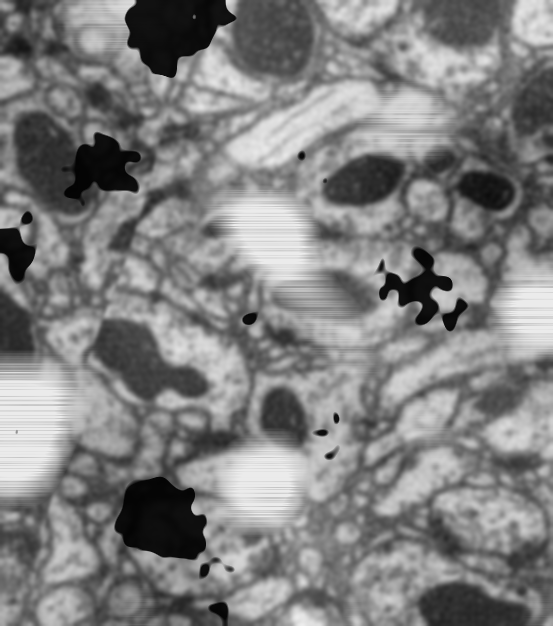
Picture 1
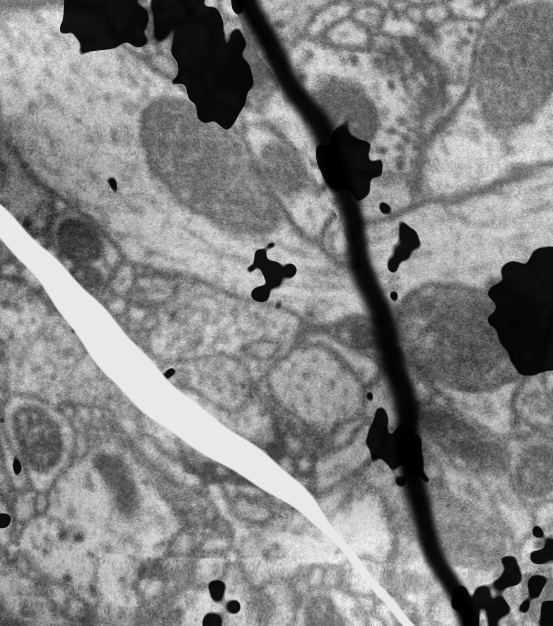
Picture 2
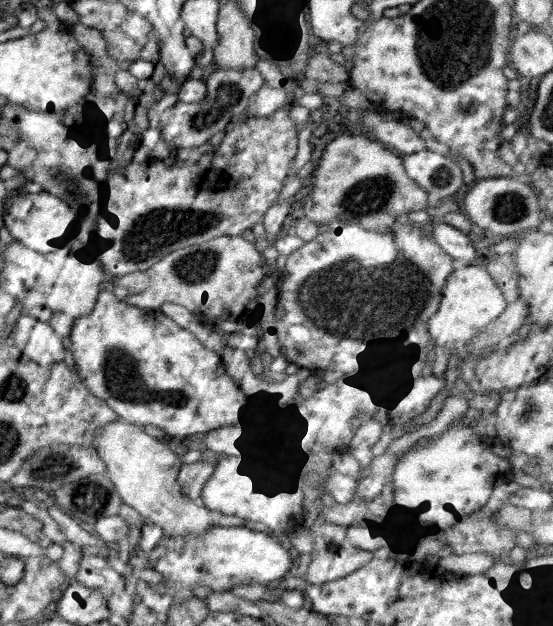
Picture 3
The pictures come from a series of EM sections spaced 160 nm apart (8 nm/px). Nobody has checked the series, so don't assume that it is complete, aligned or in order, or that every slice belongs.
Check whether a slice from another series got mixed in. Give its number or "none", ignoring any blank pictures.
2

